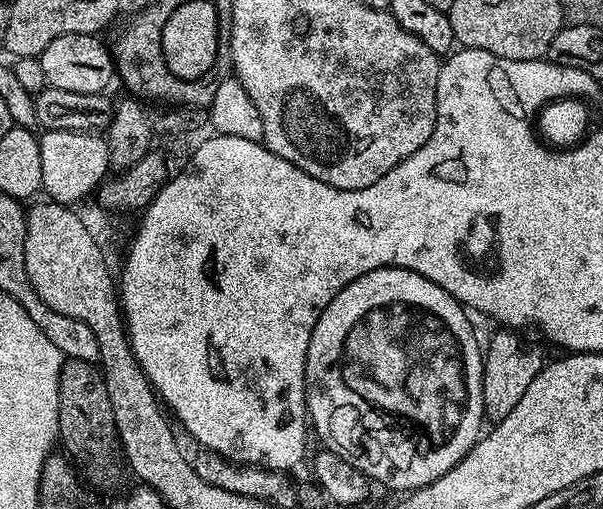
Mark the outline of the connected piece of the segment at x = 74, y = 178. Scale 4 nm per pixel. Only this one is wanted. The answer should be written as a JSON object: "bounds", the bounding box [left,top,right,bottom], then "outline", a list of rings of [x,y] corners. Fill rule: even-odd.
{"bounds":[40,131,111,205],"outline":[[[47,131],[41,132],[40,177],[42,191],[47,200],[78,205],[81,199],[95,194],[104,180],[111,174],[110,150],[105,138],[94,131]]]}

